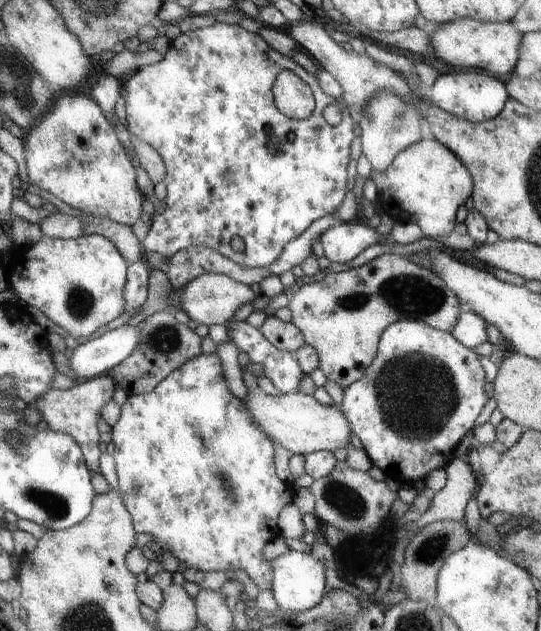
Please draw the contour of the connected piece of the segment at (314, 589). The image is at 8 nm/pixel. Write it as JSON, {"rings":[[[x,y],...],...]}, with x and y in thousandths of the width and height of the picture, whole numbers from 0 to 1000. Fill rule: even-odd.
{"rings":[[[534,873],[499,887],[499,892],[506,903],[506,916],[499,937],[505,940],[505,946],[518,967],[523,970],[551,968],[556,971],[591,956],[604,938],[601,894],[595,886],[580,884],[571,876]]]}

